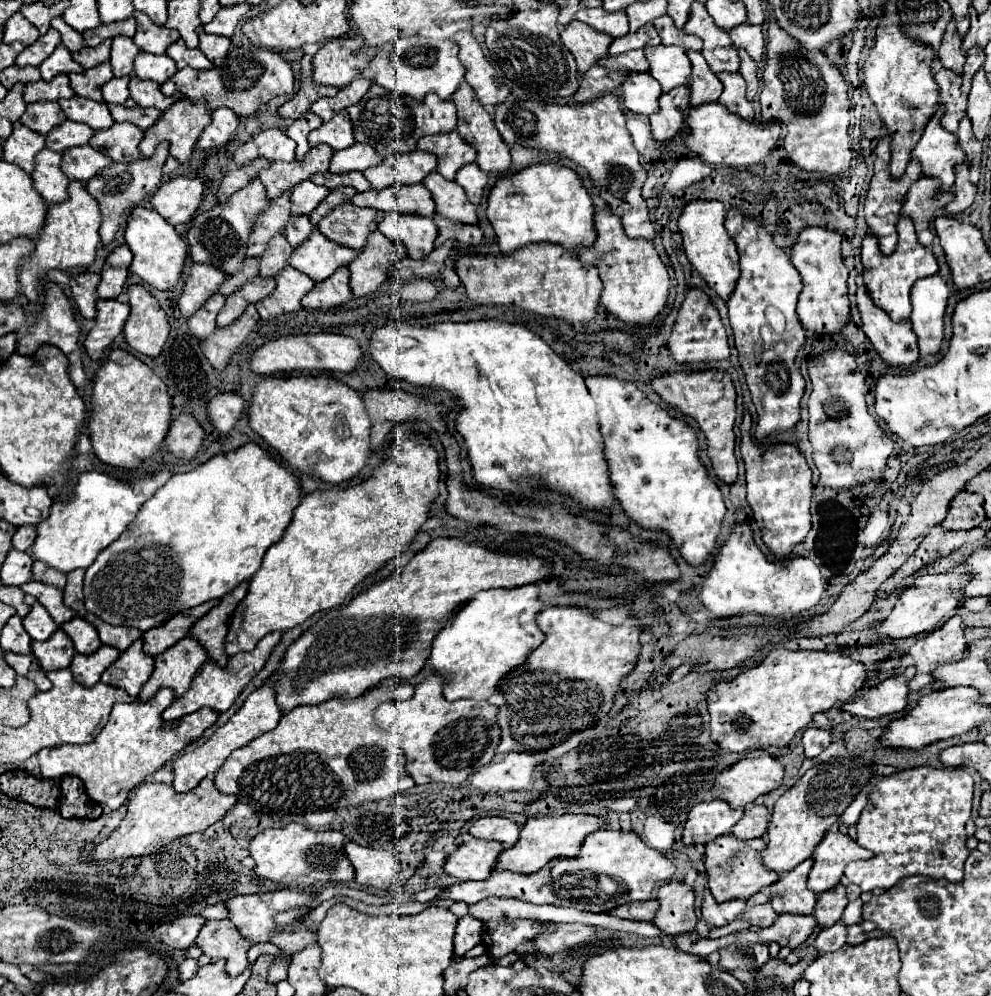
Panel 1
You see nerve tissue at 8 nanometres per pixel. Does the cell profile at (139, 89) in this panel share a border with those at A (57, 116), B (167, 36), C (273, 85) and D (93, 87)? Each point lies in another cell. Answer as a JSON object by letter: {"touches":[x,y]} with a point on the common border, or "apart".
{"A":"apart","B":"apart","C":{"touches":[170,94]},"D":"apart"}

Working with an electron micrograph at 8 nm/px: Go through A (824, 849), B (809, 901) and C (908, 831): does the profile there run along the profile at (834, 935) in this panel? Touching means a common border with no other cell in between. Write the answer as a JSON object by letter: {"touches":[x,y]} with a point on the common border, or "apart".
{"A":"apart","B":"apart","C":"apart"}

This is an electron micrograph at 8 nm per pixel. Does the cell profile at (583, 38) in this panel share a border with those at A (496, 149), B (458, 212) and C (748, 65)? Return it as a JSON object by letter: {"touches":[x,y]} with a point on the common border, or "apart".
{"A":"apart","B":"apart","C":"apart"}

